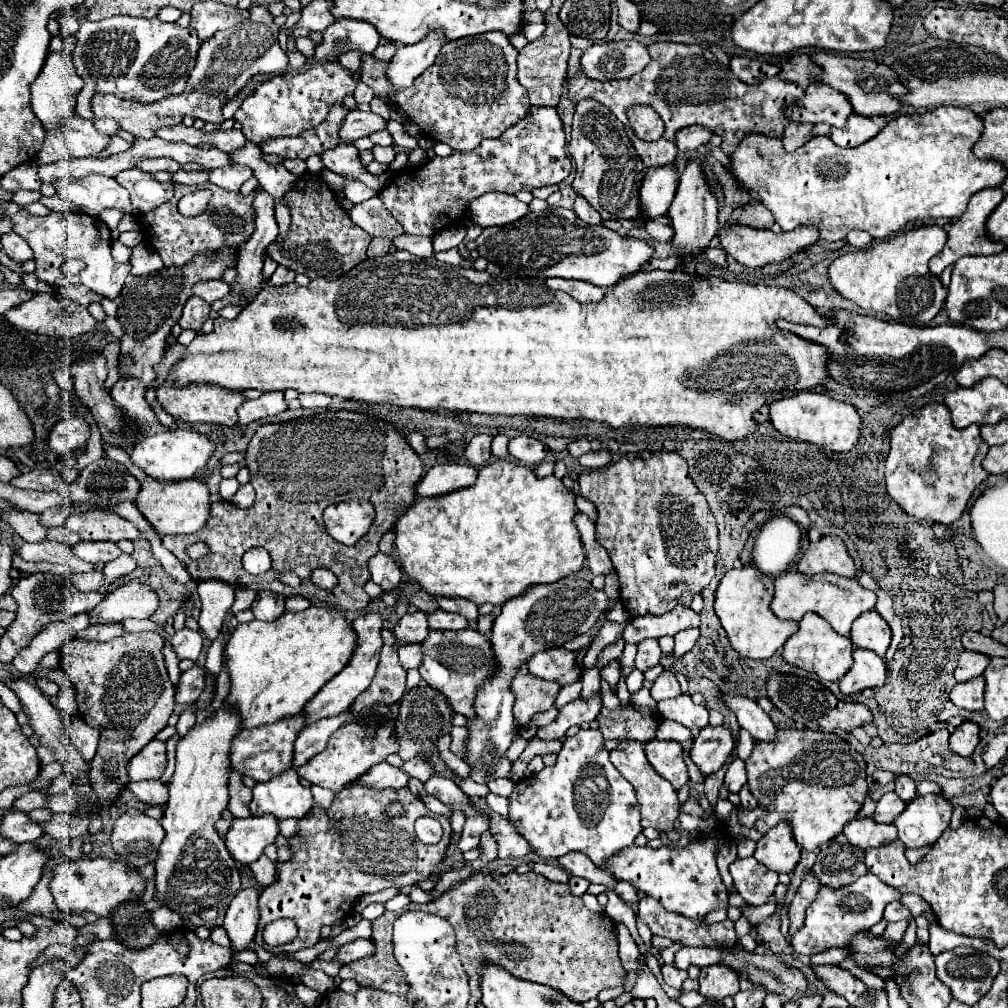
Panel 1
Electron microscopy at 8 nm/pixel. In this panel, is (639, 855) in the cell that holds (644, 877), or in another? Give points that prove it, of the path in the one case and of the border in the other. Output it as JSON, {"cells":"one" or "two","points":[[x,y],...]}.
{"cells":"one","points":[[644,864]]}

